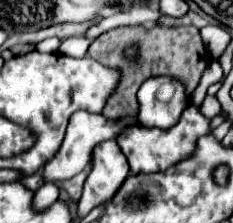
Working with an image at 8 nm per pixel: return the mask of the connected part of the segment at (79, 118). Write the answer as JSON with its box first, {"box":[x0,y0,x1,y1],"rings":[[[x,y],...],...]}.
{"box":[42,109,122,183],"rings":[[[84,109],[80,113],[74,113],[72,121],[68,121],[68,129],[64,135],[64,145],[60,145],[60,153],[56,153],[56,157],[52,157],[52,161],[44,165],[44,173],[42,173],[44,179],[58,183],[78,175],[90,163],[90,153],[94,151],[94,147],[106,139],[114,139],[120,133],[120,129],[122,127],[114,127],[114,121],[108,121],[104,115],[86,113]]]}

